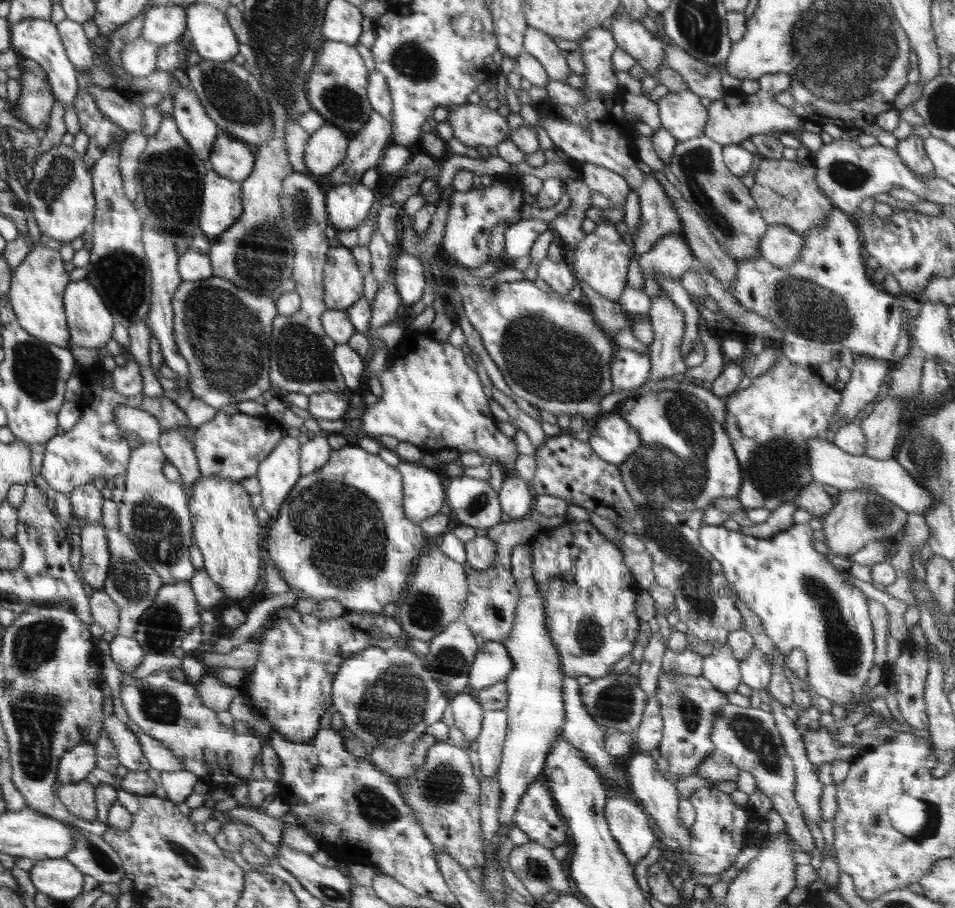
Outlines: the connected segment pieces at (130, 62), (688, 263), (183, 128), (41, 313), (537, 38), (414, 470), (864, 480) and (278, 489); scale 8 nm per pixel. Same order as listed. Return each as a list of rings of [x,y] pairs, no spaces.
[[[142,37],[126,43],[121,50],[122,69],[136,79],[152,74],[157,68],[157,54],[160,49],[160,45]]]
[[[671,234],[660,237],[638,262],[642,273],[649,274],[652,280],[658,280],[657,272],[680,280],[684,272],[695,267],[695,256],[680,235]]]
[[[182,88],[171,97],[174,104],[172,118],[180,135],[200,160],[208,163],[220,128],[207,116],[204,106],[190,88]]]
[[[34,244],[27,257],[13,270],[11,285],[7,294],[17,321],[36,338],[55,345],[69,348],[68,316],[65,314],[64,294],[68,288],[64,262],[58,249]]]
[[[528,26],[523,38],[523,50],[537,58],[550,79],[564,83],[572,74],[566,64],[566,59],[554,43],[553,38],[545,32]]]
[[[401,460],[395,466],[403,482],[404,516],[414,524],[440,512],[445,500],[446,477],[442,470],[433,470],[419,462]]]
[[[825,437],[813,438],[807,448],[807,461],[813,480],[829,484],[840,491],[873,490],[882,495],[886,500],[894,503],[907,513],[925,513],[933,505],[933,496],[915,478],[903,470],[897,459],[892,456],[885,459],[870,458],[869,456],[854,456],[844,452]]]
[[[287,434],[274,450],[260,463],[256,476],[259,478],[263,508],[269,516],[276,518],[287,494],[301,477],[300,442]]]

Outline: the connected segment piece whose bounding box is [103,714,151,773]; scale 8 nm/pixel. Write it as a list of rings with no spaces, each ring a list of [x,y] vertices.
[[[114,714],[106,717],[103,726],[108,733],[108,738],[112,740],[114,748],[117,750],[120,764],[127,768],[128,773],[146,771],[151,767],[142,752],[138,738]]]

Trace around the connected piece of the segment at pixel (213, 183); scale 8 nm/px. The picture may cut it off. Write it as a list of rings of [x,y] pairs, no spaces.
[[[211,168],[205,174],[199,232],[211,245],[242,216],[241,183],[220,176]]]

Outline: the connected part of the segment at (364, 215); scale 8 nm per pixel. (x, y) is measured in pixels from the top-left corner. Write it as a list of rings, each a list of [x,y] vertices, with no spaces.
[[[342,183],[326,194],[327,221],[337,230],[352,229],[370,218],[376,191],[362,183]]]

